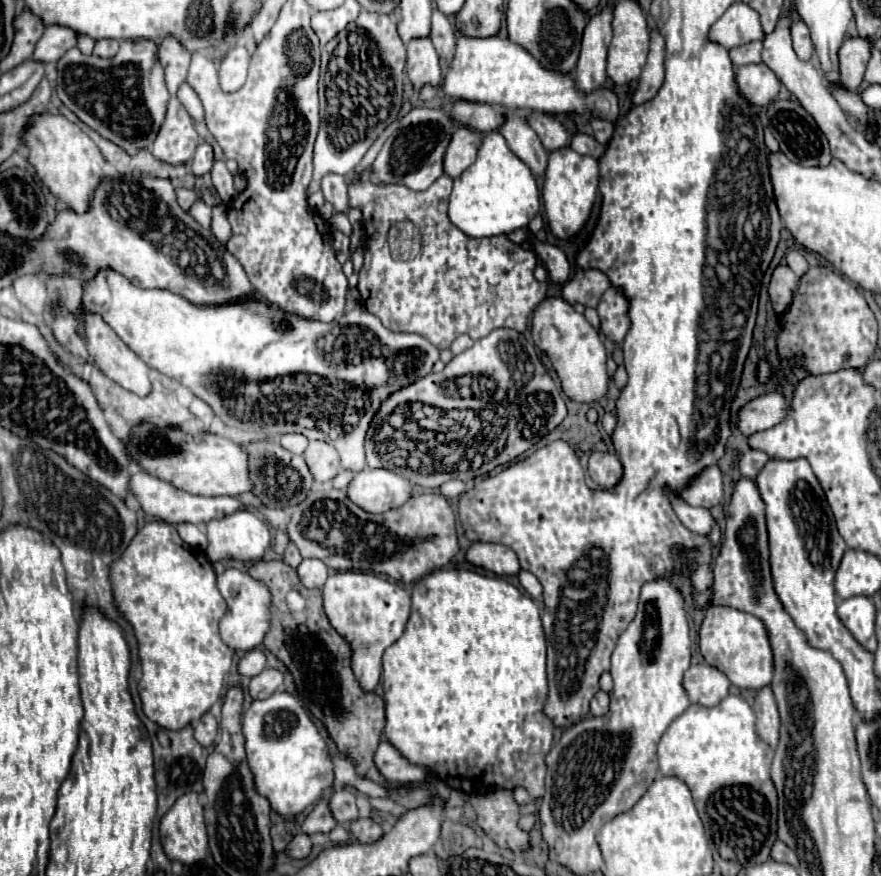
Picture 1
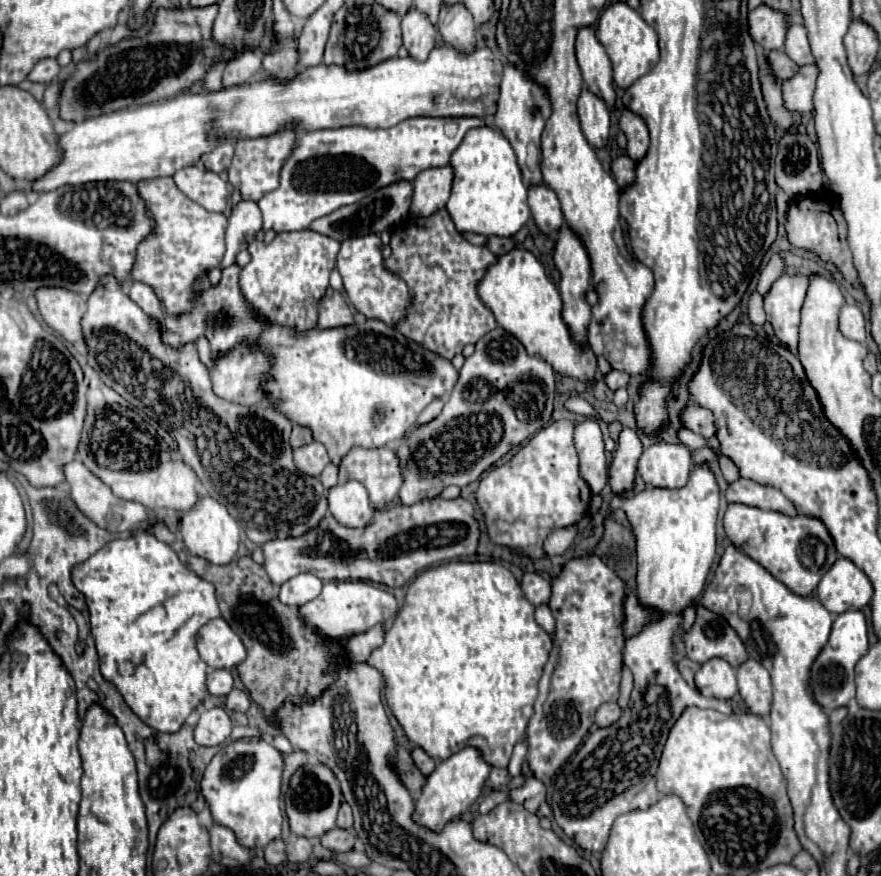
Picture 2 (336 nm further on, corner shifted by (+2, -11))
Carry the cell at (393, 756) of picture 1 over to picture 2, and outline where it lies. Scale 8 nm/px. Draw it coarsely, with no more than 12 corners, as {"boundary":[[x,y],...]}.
{"boundary":[[413,748],[411,758],[425,778],[433,772],[435,760],[421,748]]}

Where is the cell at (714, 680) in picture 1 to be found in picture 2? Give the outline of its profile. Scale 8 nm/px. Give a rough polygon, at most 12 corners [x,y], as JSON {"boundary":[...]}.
{"boundary":[[713,658],[697,670],[695,686],[707,698],[737,694],[735,670]]}

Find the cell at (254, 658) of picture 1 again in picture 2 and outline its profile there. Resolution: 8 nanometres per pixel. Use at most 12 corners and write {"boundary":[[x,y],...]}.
{"boundary":[[209,670],[207,690],[227,696],[233,690],[229,670]]}

